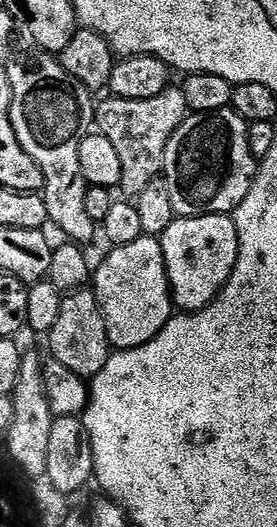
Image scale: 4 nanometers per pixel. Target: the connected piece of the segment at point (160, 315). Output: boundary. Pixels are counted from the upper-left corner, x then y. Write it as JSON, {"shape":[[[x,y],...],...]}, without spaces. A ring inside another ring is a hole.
{"shape":[[[144,234],[141,238],[131,241],[131,245],[113,247],[110,252],[98,267],[96,264],[92,272],[91,290],[97,295],[98,305],[102,309],[111,347],[118,351],[130,351],[147,345],[147,341],[154,339],[169,320],[174,318],[175,304],[169,289],[169,274],[165,268],[160,238]]]}

